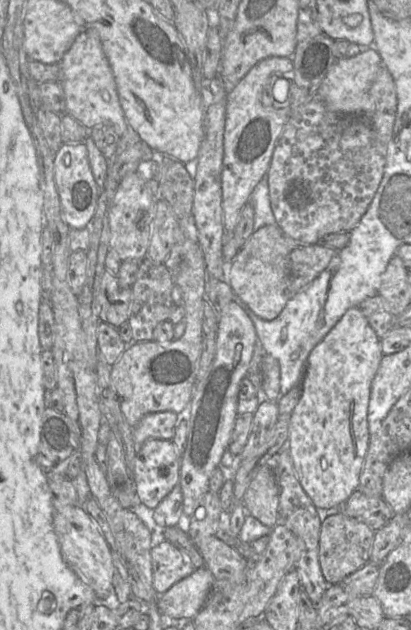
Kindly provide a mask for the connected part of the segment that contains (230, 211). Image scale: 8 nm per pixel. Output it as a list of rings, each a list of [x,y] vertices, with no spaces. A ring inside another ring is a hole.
[[[272,56],[265,58],[259,61],[226,95],[226,122],[225,122],[225,131],[224,131],[224,158],[223,158],[223,168],[221,173],[221,181],[222,181],[222,210],[223,210],[223,224],[226,233],[233,233],[235,227],[238,223],[238,219],[240,217],[240,213],[245,206],[246,203],[249,202],[251,194],[258,184],[264,177],[266,177],[267,171],[270,167],[271,159],[274,153],[274,149],[276,143],[283,131],[285,124],[287,123],[290,117],[290,96],[289,101],[280,103],[275,99],[273,94],[272,87],[278,79],[286,79],[292,81],[293,79],[293,61],[291,57],[278,57]]]

